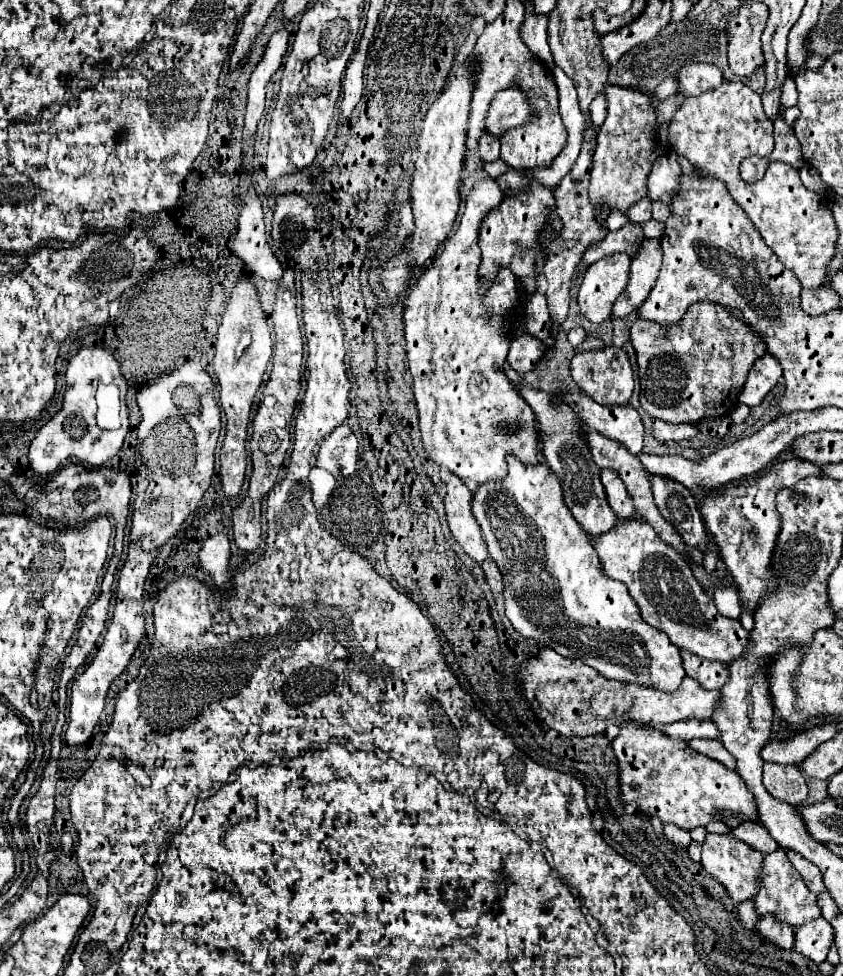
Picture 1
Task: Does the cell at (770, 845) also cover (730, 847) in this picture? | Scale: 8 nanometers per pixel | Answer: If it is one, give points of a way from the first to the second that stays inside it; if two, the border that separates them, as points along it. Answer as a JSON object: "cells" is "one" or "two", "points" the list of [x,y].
{"cells":"two","points":[[731,834],[743,843],[746,843],[751,849],[763,853],[764,856]]}

